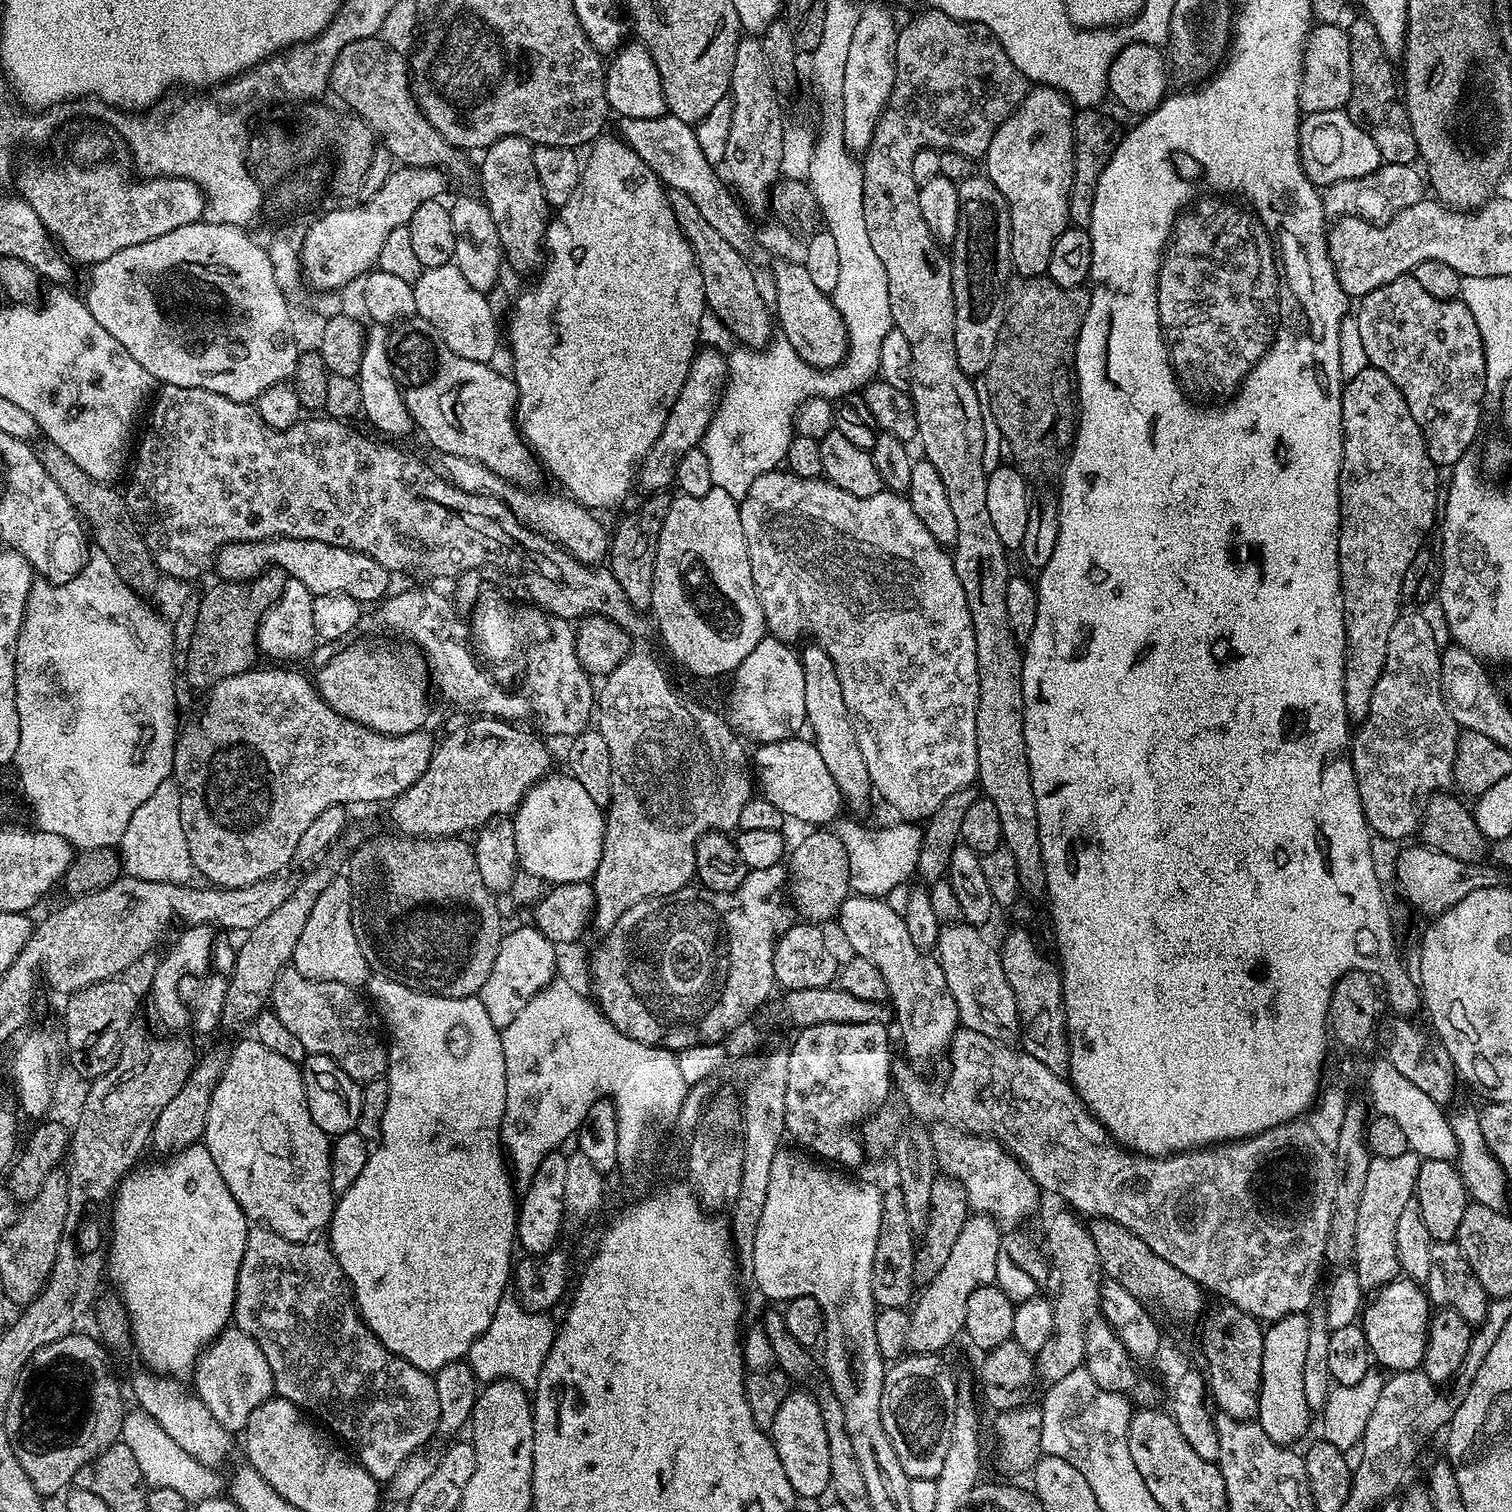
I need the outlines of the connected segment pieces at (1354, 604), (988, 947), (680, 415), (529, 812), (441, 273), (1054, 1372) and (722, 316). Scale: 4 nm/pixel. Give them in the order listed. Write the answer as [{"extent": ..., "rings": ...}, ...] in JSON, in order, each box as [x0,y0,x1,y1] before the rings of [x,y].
[{"extent":[1338,367,1438,722],"rings":[[[1367,367],[1360,374],[1344,385],[1342,394],[1342,430],[1344,431],[1344,457],[1342,458],[1342,470],[1340,471],[1340,537],[1338,538],[1338,554],[1340,555],[1340,589],[1344,595],[1344,625],[1346,626],[1346,654],[1344,655],[1344,697],[1346,698],[1346,714],[1349,721],[1362,722],[1368,717],[1370,710],[1370,698],[1374,698],[1374,686],[1378,686],[1378,678],[1382,678],[1382,666],[1386,666],[1386,646],[1390,642],[1390,629],[1394,627],[1397,616],[1402,611],[1400,591],[1402,590],[1402,578],[1406,576],[1406,570],[1410,562],[1420,548],[1425,547],[1428,536],[1428,527],[1438,520],[1438,496],[1436,500],[1436,472],[1438,466],[1430,458],[1428,446],[1424,441],[1424,432],[1414,422],[1414,414],[1410,414],[1410,406],[1406,404],[1406,398],[1402,398],[1402,390],[1382,374],[1382,370]]]},{"extent":[934,923,1020,1042],"rings":[[[945,923],[936,939],[934,952],[942,974],[946,974],[946,986],[950,986],[950,994],[954,994],[961,1025],[986,1034],[986,1038],[1012,1042],[1020,1035],[1014,990],[1010,990],[1010,982],[1006,982],[1006,970],[1002,970],[997,945],[992,945],[980,932],[983,931],[974,924]]]},{"extent":[638,347,728,493],"rings":[[[701,347],[692,359],[692,369],[688,372],[686,382],[674,398],[672,409],[668,411],[661,433],[650,450],[644,455],[642,467],[638,476],[644,479],[649,493],[667,489],[673,483],[676,474],[676,464],[682,462],[682,454],[686,454],[691,448],[697,447],[704,437],[708,424],[716,413],[716,406],[720,399],[722,385],[728,376],[728,362],[725,353],[715,352],[712,348]]]},{"extent":[511,774,605,886],"rings":[[[549,774],[538,781],[511,817],[519,867],[534,879],[545,880],[548,886],[591,881],[602,858],[605,813],[586,794],[582,782],[570,774],[563,775]]]},{"extent":[412,262,498,364],"rings":[[[449,262],[442,266],[424,268],[415,284],[412,285],[412,289],[414,290],[414,306],[416,307],[415,315],[430,322],[430,326],[434,326],[440,340],[446,342],[446,346],[450,346],[450,350],[454,350],[454,354],[458,354],[462,358],[470,358],[470,362],[482,362],[483,364],[489,363],[493,359],[491,356],[496,352],[498,319],[490,314],[485,293],[474,290],[466,282],[466,278],[462,278],[462,270],[458,270],[455,263]]]},{"extent":[1036,1211,1102,1383],"rings":[[[1073,1211],[1056,1213],[1046,1224],[1046,1244],[1054,1274],[1058,1276],[1058,1298],[1054,1300],[1050,1338],[1036,1353],[1037,1377],[1053,1383],[1065,1378],[1072,1370],[1083,1365],[1085,1331],[1088,1322],[1095,1319],[1100,1308],[1102,1269],[1097,1247],[1090,1238],[1087,1225]]]},{"extent":[668,192,774,349],"rings":[[[668,192],[668,201],[674,210],[674,218],[686,238],[690,242],[692,252],[696,256],[696,265],[702,274],[702,286],[704,287],[704,302],[709,313],[712,312],[737,336],[739,343],[745,348],[763,349],[770,342],[774,332],[770,308],[764,305],[760,297],[760,288],[756,285],[756,276],[752,268],[747,264],[745,253],[734,250],[710,222],[698,206],[694,206],[686,194],[681,192]]]}]

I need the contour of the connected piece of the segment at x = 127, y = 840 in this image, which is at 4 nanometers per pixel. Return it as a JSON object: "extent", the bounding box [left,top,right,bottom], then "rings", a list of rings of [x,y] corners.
{"extent":[118,779,194,884],"rings":[[[167,779],[152,793],[150,798],[134,810],[118,845],[123,871],[143,881],[166,882],[167,884],[189,883],[194,876],[189,847],[181,822],[181,796],[175,781]]]}

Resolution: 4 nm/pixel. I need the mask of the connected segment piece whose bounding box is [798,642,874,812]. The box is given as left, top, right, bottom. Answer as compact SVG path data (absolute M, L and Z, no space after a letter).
M808 642L804 649L799 649L798 655L802 662L802 679L806 693L806 728L807 731L812 731L810 740L826 762L826 767L843 796L843 803L860 812L867 806L868 795L871 797L874 789L866 770L866 762L862 759L858 738L854 738L854 726L842 698L842 682L838 682L838 670L834 662L830 662L830 654L826 654L826 650L822 650L818 643Z

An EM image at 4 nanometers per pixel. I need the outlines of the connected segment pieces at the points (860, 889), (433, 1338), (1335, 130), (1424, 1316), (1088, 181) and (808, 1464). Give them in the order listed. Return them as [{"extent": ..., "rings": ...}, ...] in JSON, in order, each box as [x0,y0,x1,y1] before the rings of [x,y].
[{"extent":[834,818,924,898],"rings":[[[840,818],[835,821],[834,831],[836,837],[842,842],[842,846],[846,848],[846,859],[850,862],[850,882],[848,886],[853,893],[861,896],[888,898],[891,897],[891,892],[899,884],[904,884],[908,879],[913,879],[916,876],[918,850],[922,846],[922,838],[924,837],[921,825],[916,822],[896,823],[900,824],[892,824],[889,828],[882,829],[881,832],[870,834],[856,820],[844,820],[844,818]]]},{"extent":[330,974,518,1374],"rings":[[[379,974],[369,975],[366,981],[367,988],[369,994],[376,999],[376,1008],[380,1011],[389,1034],[392,1035],[392,1044],[390,1040],[387,1045],[386,1073],[390,1098],[386,1102],[386,1114],[382,1114],[380,1138],[374,1151],[369,1155],[366,1166],[362,1166],[362,1174],[354,1178],[354,1186],[339,1193],[336,1207],[332,1210],[330,1247],[352,1288],[352,1298],[356,1301],[361,1320],[380,1339],[382,1346],[395,1356],[410,1362],[410,1366],[418,1366],[418,1370],[435,1374],[442,1366],[467,1357],[470,1346],[474,1346],[474,1342],[486,1330],[486,1326],[490,1326],[494,1310],[498,1310],[498,1302],[506,1299],[507,1292],[504,1291],[507,1288],[509,1291],[510,1281],[514,1276],[512,1251],[517,1251],[518,1248],[516,1239],[518,1192],[515,1192],[517,1189],[514,1187],[513,1177],[506,1171],[506,1153],[500,1142],[504,1087],[501,1029],[496,1028],[494,1022],[490,1022],[490,1014],[486,1014],[486,1006],[482,1006],[479,995],[466,998],[431,996],[410,986],[402,986]]]},{"extent":[1300,111,1381,186],"rings":[[[1347,111],[1338,112],[1309,112],[1300,121],[1300,164],[1309,180],[1317,186],[1336,184],[1340,180],[1353,180],[1369,176],[1377,172],[1381,166],[1378,146],[1374,146],[1374,138],[1365,132],[1359,124],[1352,121]]]},{"extent":[1362,1278,1430,1374],"rings":[[[1397,1278],[1373,1296],[1376,1297],[1373,1300],[1371,1297],[1362,1308],[1362,1327],[1373,1361],[1389,1368],[1392,1374],[1419,1369],[1424,1362],[1424,1347],[1428,1345],[1430,1301],[1427,1291],[1417,1281]]]},{"extent":[1068,107,1122,229],"rings":[[[1099,107],[1082,108],[1072,118],[1074,158],[1072,159],[1072,189],[1068,195],[1068,219],[1077,228],[1091,229],[1092,207],[1094,194],[1098,190],[1098,178],[1102,178],[1110,158],[1118,150],[1122,135],[1119,122],[1100,111]]]},{"extent":[770,1391,830,1500],"rings":[[[789,1391],[787,1398],[774,1414],[770,1429],[772,1444],[786,1470],[788,1487],[797,1497],[812,1500],[827,1493],[830,1488],[830,1442],[826,1442],[826,1426],[822,1422],[822,1410],[811,1391]]]}]

